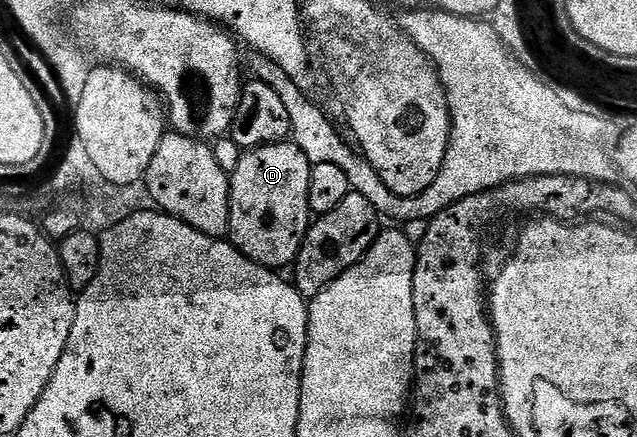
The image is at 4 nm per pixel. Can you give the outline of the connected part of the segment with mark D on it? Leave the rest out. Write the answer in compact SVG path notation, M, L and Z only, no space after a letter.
M290 139L242 153L238 167L230 174L228 186L230 223L227 240L232 242L238 252L249 257L254 263L264 265L273 271L283 270L283 265L291 266L295 262L310 224L308 196L311 171L312 165L306 159L306 155L302 155L302 151Z

